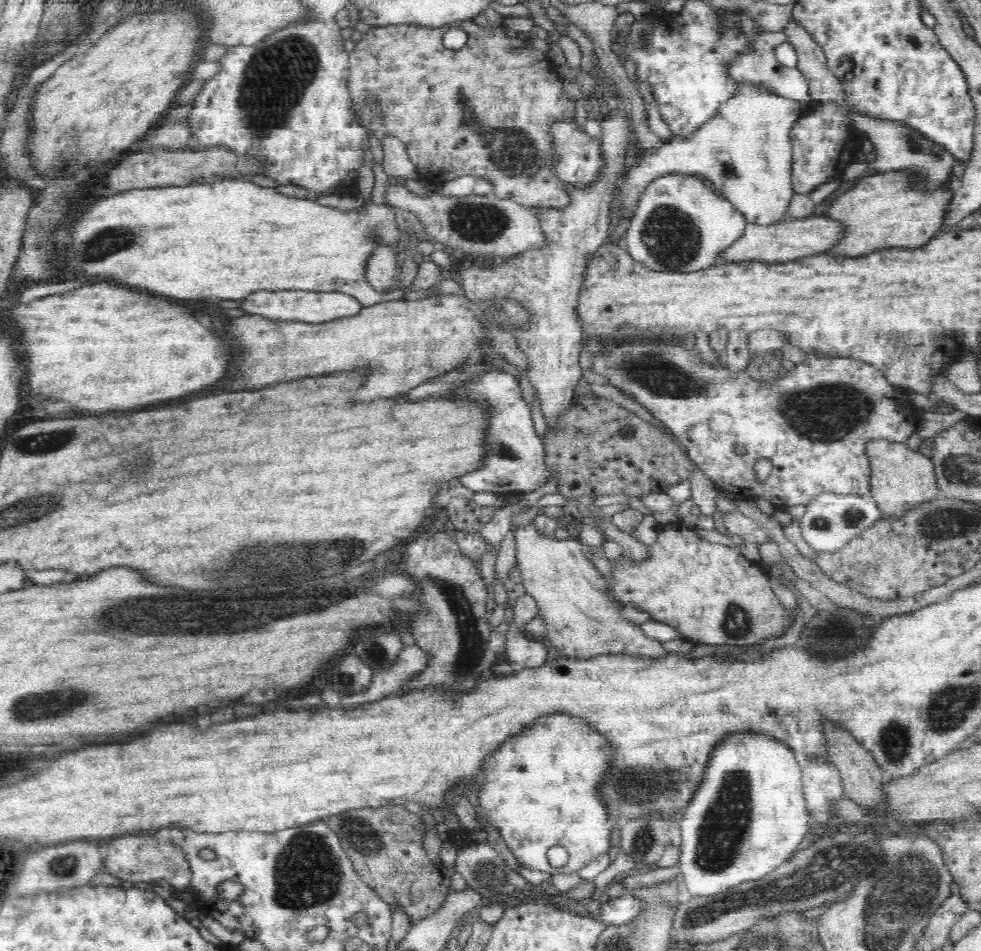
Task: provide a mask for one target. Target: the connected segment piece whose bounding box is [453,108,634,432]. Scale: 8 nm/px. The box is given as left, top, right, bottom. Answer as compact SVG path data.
M613 108L611 115L601 120L602 130L598 133L603 138L603 147L609 158L606 183L611 182L610 185L597 185L588 192L574 190L570 204L565 208L540 208L536 212L545 242L543 247L530 247L494 266L478 266L470 262L468 266L461 265L457 275L453 276L471 299L510 295L534 310L534 324L530 326L530 330L514 336L517 346L528 358L530 370L527 371L527 376L537 390L540 414L549 432L562 430L566 410L572 408L575 385L582 377L580 351L586 344L573 308L588 262L598 247L604 244L610 230L610 186L618 185L619 171L624 171L630 165L629 153L634 139L625 117L622 112Z

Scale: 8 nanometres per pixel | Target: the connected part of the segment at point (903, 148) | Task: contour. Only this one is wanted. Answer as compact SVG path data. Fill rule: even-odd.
M854 117L854 121L858 122L858 129L862 129L866 131L869 135L870 141L876 148L877 160L874 163L870 163L870 166L866 166L866 164L860 164L853 162L846 168L843 176L843 181L857 181L861 178L862 174L867 171L868 169L876 170L878 173L881 172L888 172L890 170L900 170L900 168L904 170L910 171L924 171L926 175L930 177L929 186L934 186L938 182L942 182L946 177L947 174L952 172L952 168L954 166L954 162L957 161L957 158L954 157L946 148L939 146L938 144L934 144L930 142L930 140L923 138L922 135L918 135L914 133L913 130L904 128L903 126L896 125L894 122L880 122L880 121L870 121L867 118L859 118Z

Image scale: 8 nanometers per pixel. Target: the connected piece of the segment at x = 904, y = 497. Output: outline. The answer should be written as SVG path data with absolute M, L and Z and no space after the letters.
M878 441L869 445L866 454L870 459L872 469L870 495L874 502L878 503L878 508L882 509L885 518L900 520L909 514L910 510L922 508L942 498L934 463L922 453L912 451L907 445L897 442Z

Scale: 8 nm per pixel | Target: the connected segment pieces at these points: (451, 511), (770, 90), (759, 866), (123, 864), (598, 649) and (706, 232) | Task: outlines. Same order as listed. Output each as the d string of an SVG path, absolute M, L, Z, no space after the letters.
M452 498L450 506L444 508L444 510L448 510L448 514L444 514L444 518L448 516L448 518L454 522L453 525L463 533L476 532L478 528L494 514L494 511L490 511L490 509L486 507L480 507L479 505L476 505L473 500L464 500L464 498Z
M764 29L756 31L752 45L754 51L744 54L734 61L732 68L730 68L730 77L741 82L741 84L745 84L745 86L753 86L753 88L759 88L759 90L763 90L767 94L773 94L773 96L779 96L780 98L788 98L788 100L795 100L805 105L811 99L807 93L804 77L795 68L786 68L773 57L773 46L781 42L785 43L781 31L766 32Z
M750 738L746 742L728 742L726 746L722 746L718 750L718 754L714 756L711 770L706 774L705 784L698 790L698 794L694 796L693 802L686 808L686 812L682 814L679 825L681 828L681 847L682 854L680 854L679 865L682 869L682 876L684 877L687 891L686 897L702 896L713 897L713 894L721 893L723 890L736 886L740 882L756 881L764 877L768 873L772 873L778 867L789 861L794 853L798 850L800 842L806 838L808 832L812 832L813 818L809 815L804 797L803 797L803 782L801 780L802 768L798 765L794 755L790 753L785 746L770 742L768 738Z
M156 830L124 832L116 836L108 846L105 846L104 864L104 872L118 876L123 881L157 883L164 880L176 889L185 890L191 887L192 867L184 847L174 842L174 839L158 838Z
M531 523L517 529L514 534L517 548L516 560L520 563L522 580L528 589L528 594L537 602L539 616L543 618L546 638L556 647L558 654L570 658L592 658L604 654L628 654L656 658L656 656L665 654L659 641L648 638L640 624L625 618L626 604L614 595L610 580L606 579L584 557L578 538L557 540L555 535L544 538L534 532Z
M678 173L648 183L635 212L623 246L634 259L660 272L690 273L723 263L722 254L744 236L748 226L742 214L704 179Z

